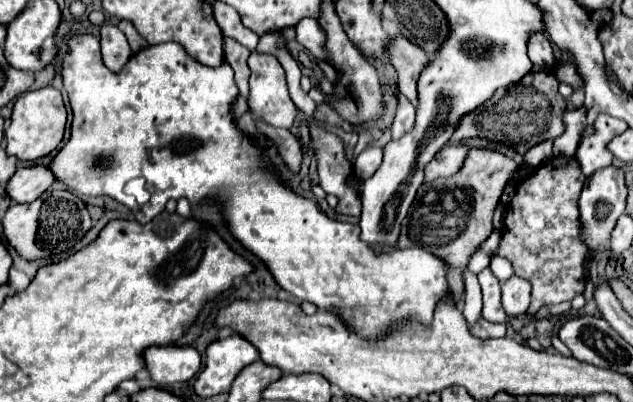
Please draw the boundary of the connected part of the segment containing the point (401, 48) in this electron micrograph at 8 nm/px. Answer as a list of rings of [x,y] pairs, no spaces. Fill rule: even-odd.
[[[392,39],[392,45],[388,49],[388,57],[390,63],[396,67],[398,71],[398,89],[402,95],[408,97],[408,101],[416,107],[418,103],[418,91],[416,91],[416,83],[420,77],[420,71],[430,63],[428,55],[416,47],[414,43],[410,43],[408,39]]]

